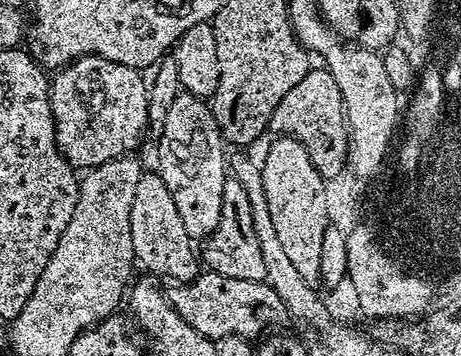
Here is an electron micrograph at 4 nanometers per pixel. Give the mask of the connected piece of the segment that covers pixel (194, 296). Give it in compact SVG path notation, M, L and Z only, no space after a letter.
M210 269L198 273L189 282L170 285L167 297L175 312L179 312L179 316L183 316L183 320L187 320L195 332L214 340L223 336L243 336L257 340L274 328L284 327L281 325L291 318L278 292L266 281L235 280L235 276L223 276Z

